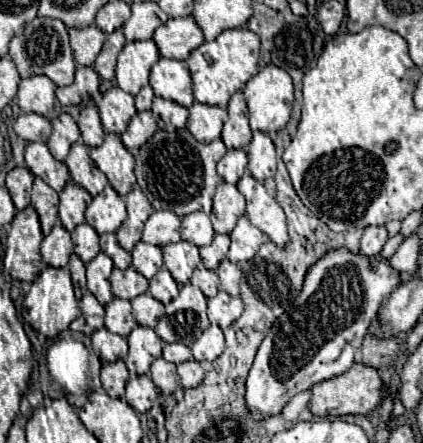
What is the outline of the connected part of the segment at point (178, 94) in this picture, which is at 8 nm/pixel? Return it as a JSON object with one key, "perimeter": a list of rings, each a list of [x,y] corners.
{"perimeter":[[[160,58],[150,70],[150,86],[156,96],[174,100],[186,108],[194,102],[192,80],[184,60]]]}

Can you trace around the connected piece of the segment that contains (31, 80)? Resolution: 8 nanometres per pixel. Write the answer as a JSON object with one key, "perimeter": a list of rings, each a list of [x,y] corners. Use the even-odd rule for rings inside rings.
{"perimeter":[[[28,76],[18,86],[18,106],[22,112],[36,112],[46,116],[54,108],[54,82],[48,76]]]}

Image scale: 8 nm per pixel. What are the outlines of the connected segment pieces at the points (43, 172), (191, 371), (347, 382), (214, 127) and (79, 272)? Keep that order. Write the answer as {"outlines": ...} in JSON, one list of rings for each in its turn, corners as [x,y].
{"outlines":[[[[30,142],[26,146],[24,156],[26,156],[26,166],[30,168],[30,172],[34,176],[42,178],[56,192],[60,192],[66,186],[66,182],[70,178],[70,172],[68,172],[64,162],[58,162],[50,154],[50,150],[44,142]]],[[[186,360],[186,362],[178,364],[178,376],[180,376],[180,384],[184,388],[194,388],[202,382],[204,368],[198,360]]],[[[352,364],[352,368],[340,376],[318,382],[310,388],[310,412],[318,418],[346,416],[346,414],[370,414],[382,400],[382,380],[378,372],[364,364]]],[[[194,102],[188,110],[190,110],[190,116],[188,116],[186,128],[194,134],[198,142],[212,142],[214,138],[220,136],[222,124],[226,120],[224,108]]],[[[72,254],[72,256],[70,256],[68,270],[70,270],[70,274],[72,274],[72,282],[74,282],[74,286],[78,286],[80,290],[84,290],[84,292],[86,292],[86,276],[84,276],[86,266],[84,266],[84,262],[82,262],[76,254]]]]}

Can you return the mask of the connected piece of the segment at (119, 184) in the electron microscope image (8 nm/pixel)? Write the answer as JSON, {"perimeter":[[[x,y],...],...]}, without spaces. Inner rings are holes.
{"perimeter":[[[106,134],[104,144],[90,150],[90,158],[94,164],[106,174],[112,188],[126,196],[134,186],[134,156],[126,150],[118,134]]]}

